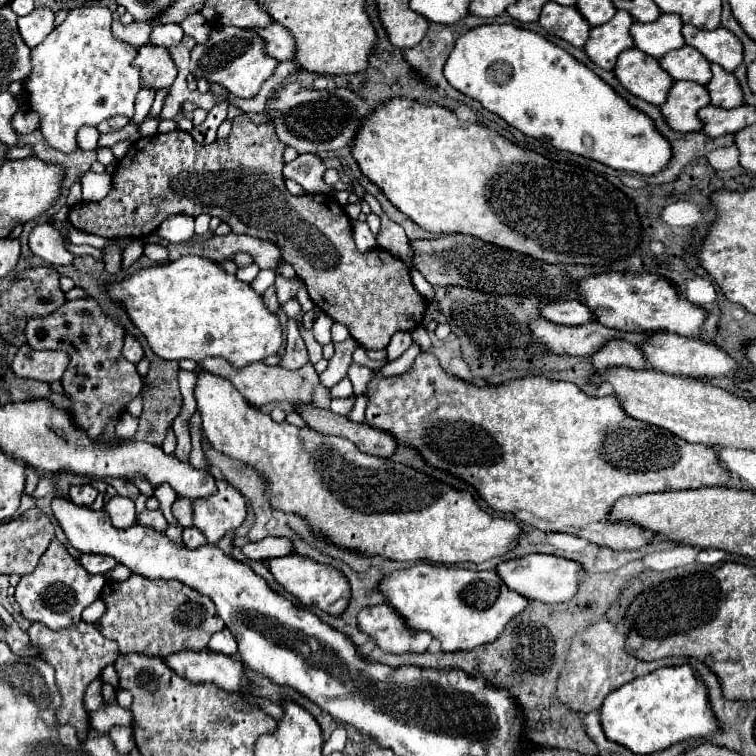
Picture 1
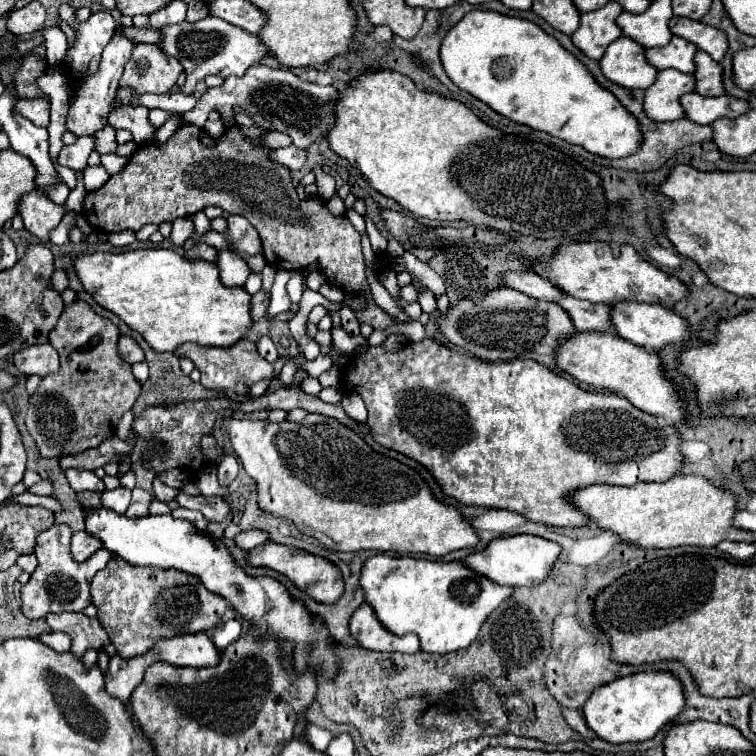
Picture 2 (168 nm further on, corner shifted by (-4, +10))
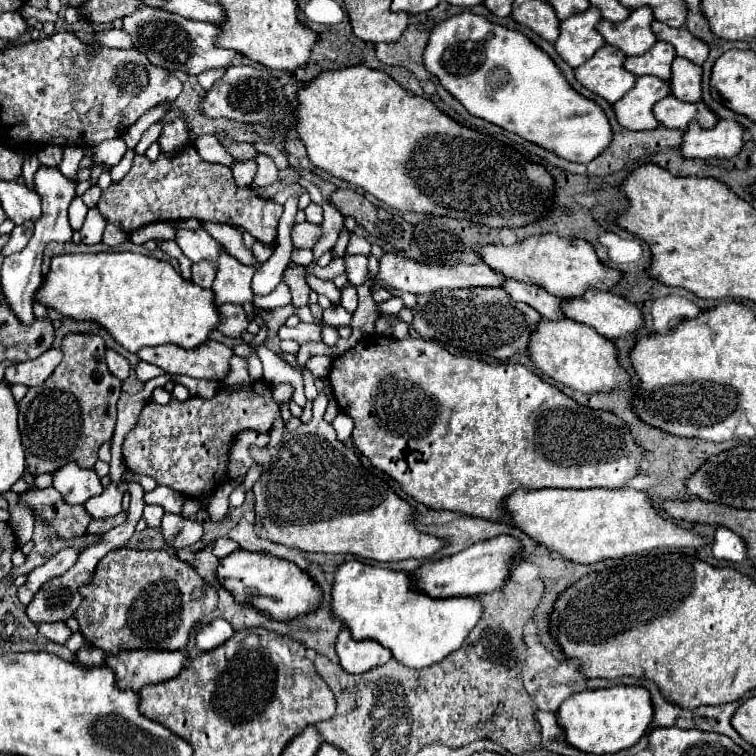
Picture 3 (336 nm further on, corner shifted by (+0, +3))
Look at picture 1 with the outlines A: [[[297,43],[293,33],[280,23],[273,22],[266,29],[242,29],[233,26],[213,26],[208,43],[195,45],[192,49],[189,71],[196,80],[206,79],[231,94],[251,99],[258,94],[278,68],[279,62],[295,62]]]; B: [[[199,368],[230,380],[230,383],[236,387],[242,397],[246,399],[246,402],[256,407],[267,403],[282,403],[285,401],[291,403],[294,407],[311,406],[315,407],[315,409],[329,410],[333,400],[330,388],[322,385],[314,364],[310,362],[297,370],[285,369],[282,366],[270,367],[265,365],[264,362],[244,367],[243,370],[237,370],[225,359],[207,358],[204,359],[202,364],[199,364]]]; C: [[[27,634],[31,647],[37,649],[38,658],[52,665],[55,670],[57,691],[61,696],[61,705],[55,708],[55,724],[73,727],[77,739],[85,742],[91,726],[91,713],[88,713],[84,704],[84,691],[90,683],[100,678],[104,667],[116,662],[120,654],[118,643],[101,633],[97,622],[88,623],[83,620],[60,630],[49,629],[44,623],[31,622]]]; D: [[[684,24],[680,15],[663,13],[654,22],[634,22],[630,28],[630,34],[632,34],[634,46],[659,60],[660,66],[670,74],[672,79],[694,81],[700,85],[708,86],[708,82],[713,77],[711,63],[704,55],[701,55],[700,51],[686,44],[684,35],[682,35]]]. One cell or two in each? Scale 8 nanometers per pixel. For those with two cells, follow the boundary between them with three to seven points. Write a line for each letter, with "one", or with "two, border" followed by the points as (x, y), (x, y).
A: two, border (253, 29), (265, 42), (264, 49), (279, 61)
B: one
C: one
D: two, border (687, 44), (670, 50), (658, 59)

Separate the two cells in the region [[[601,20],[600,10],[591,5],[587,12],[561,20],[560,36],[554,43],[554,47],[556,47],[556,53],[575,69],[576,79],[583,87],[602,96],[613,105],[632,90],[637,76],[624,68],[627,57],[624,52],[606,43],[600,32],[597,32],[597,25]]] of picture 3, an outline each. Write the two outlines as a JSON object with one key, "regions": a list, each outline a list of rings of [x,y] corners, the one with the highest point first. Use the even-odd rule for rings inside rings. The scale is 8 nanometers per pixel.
{"regions":[[[[591,5],[587,12],[561,20],[560,36],[554,47],[556,53],[572,68],[584,64],[585,60],[592,58],[598,49],[607,44],[597,32],[601,20],[600,10]]],[[[607,43],[575,69],[576,79],[613,105],[624,98],[636,83],[637,76],[624,68],[626,57],[616,46]]]]}

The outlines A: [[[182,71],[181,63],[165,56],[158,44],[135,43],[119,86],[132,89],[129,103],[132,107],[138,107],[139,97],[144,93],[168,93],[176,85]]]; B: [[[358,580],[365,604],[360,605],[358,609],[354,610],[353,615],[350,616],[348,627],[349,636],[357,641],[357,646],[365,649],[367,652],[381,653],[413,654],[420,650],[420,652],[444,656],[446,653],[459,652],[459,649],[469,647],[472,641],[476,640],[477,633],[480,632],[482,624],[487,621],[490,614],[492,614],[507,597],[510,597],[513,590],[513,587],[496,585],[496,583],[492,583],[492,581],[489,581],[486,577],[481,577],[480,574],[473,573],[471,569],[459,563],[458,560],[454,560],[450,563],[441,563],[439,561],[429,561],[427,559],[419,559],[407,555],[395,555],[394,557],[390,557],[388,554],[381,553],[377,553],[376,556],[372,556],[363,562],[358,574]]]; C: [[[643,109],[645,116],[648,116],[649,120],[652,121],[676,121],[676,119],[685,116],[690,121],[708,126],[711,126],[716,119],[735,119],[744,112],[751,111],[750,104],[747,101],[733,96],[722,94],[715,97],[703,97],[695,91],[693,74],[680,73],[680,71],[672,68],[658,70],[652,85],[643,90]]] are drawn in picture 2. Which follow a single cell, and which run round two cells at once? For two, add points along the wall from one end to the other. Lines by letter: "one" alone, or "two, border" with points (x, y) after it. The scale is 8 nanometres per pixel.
A: one
B: two, border (365, 604), (394, 635), (413, 633), (418, 638), (420, 649)
C: two, border (694, 91), (685, 92), (679, 98), (679, 104), (685, 115)

